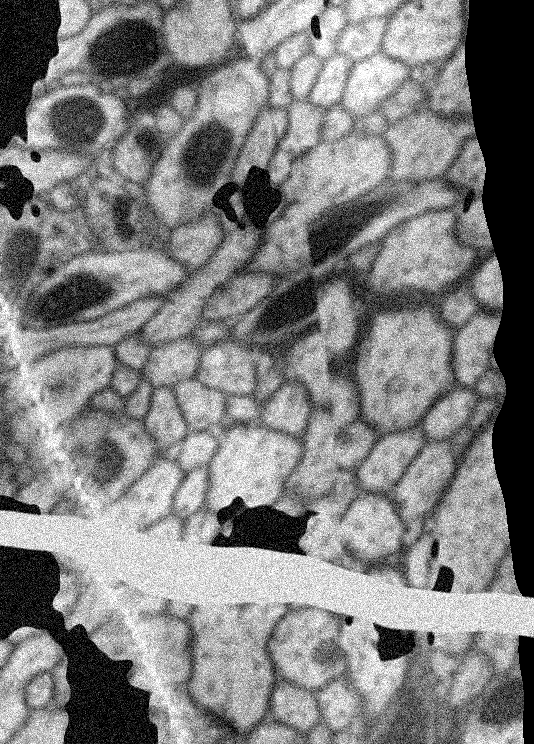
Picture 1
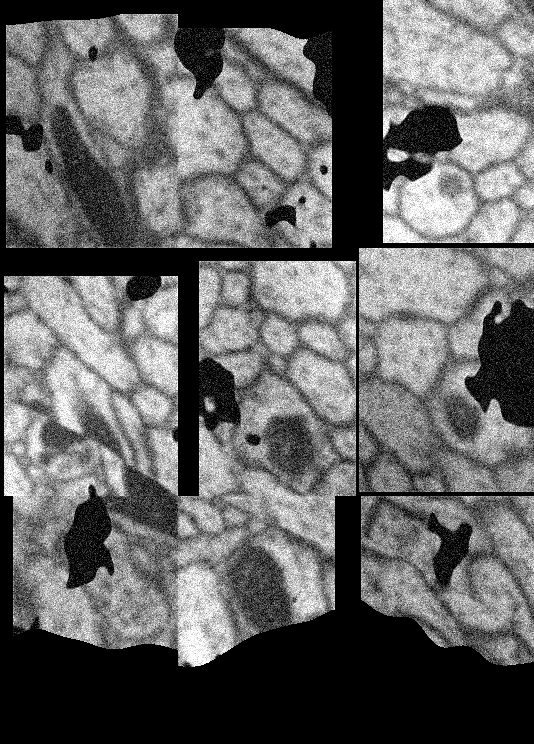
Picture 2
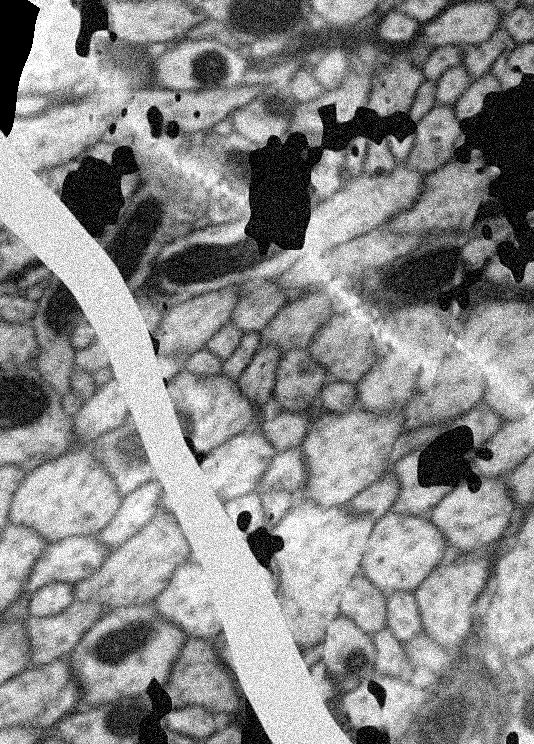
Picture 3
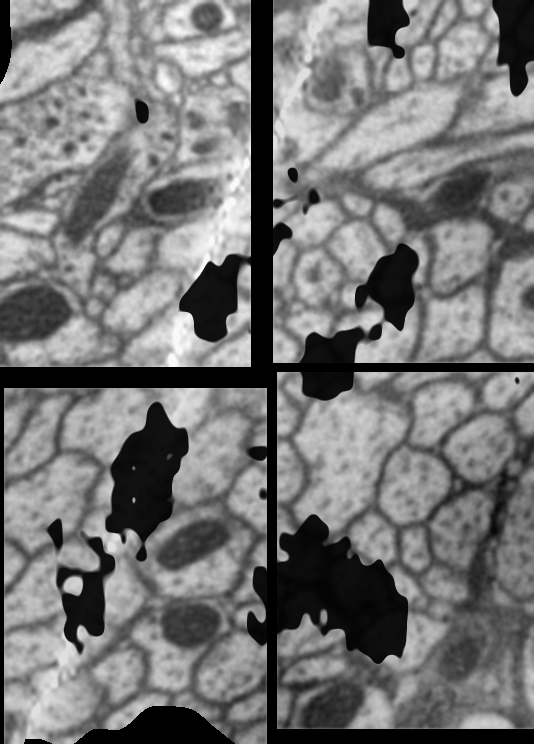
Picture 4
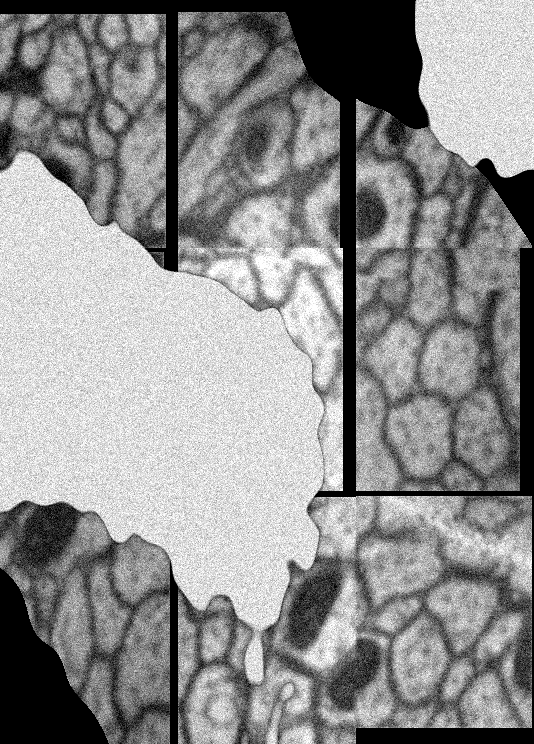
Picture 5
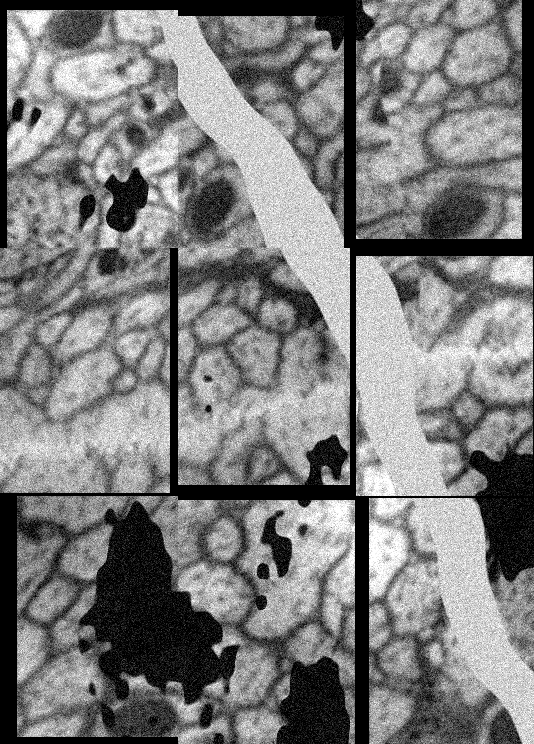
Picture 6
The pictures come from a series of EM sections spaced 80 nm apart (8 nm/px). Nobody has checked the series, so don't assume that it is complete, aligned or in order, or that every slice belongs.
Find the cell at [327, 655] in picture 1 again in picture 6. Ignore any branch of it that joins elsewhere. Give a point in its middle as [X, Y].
[374, 555]

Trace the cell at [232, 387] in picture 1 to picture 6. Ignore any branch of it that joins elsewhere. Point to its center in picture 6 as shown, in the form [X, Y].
[256, 352]

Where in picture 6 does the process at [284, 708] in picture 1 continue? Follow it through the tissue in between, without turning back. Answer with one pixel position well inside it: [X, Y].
[315, 654]

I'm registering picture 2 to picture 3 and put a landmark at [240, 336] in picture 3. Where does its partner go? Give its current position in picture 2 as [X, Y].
[170, 409]

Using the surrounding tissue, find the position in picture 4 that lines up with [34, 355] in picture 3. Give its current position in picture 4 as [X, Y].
[53, 267]

